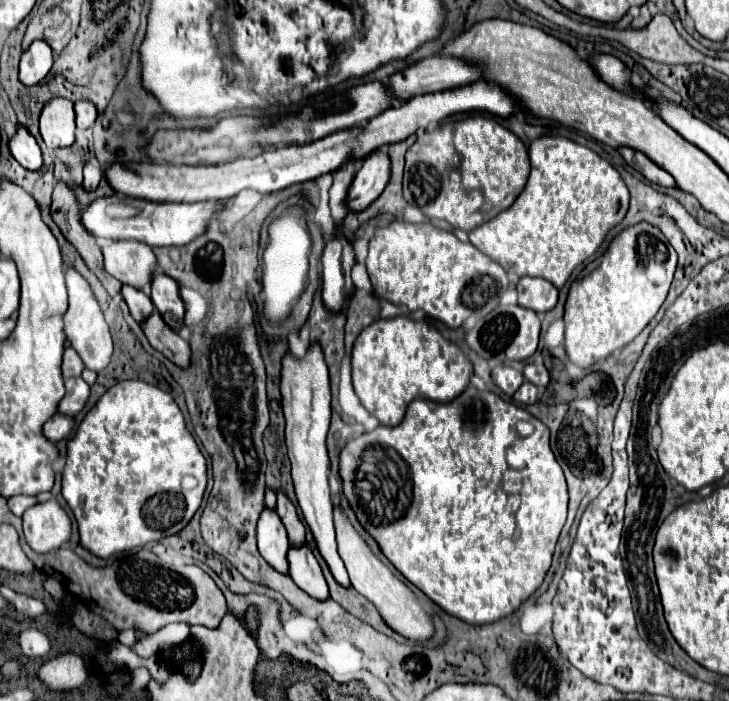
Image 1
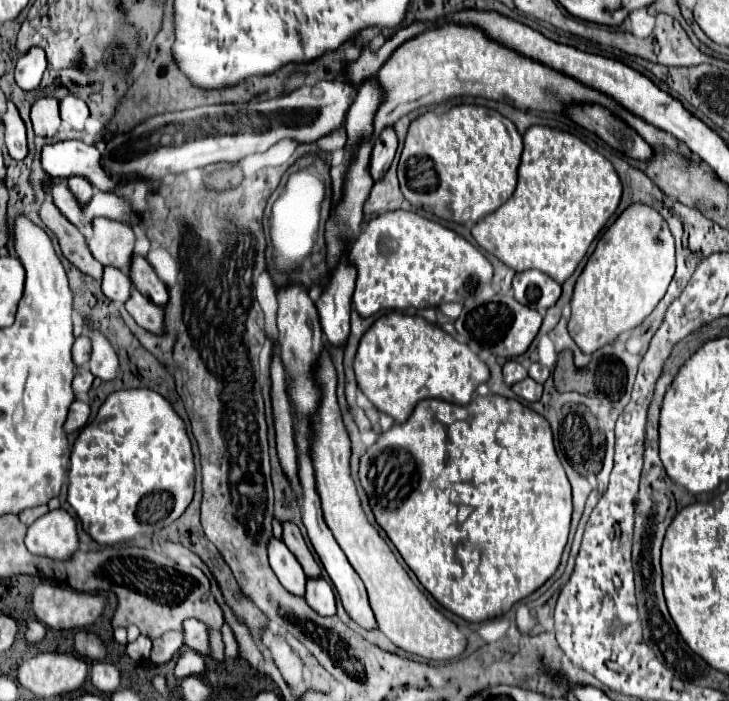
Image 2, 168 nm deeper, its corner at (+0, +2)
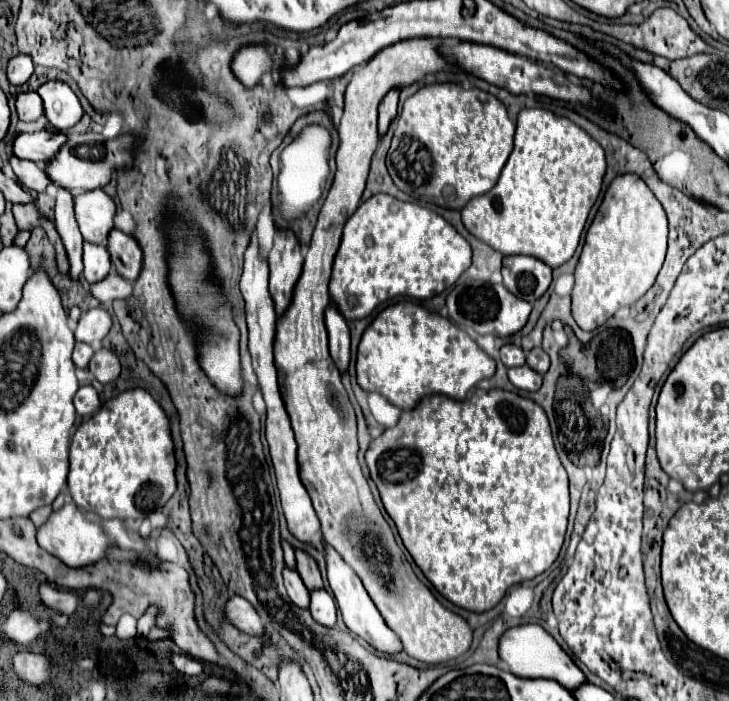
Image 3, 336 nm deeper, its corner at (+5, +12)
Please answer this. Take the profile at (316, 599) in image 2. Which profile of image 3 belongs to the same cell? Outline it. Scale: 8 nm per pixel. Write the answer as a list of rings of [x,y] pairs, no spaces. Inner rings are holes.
[[[325,590],[311,592],[311,616],[325,628],[333,628],[337,622],[337,606],[333,596],[327,594]]]

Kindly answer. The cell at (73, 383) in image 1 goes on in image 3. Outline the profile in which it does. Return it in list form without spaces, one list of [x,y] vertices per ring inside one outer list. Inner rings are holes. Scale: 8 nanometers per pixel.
[[[75,342],[75,350],[73,350],[73,362],[77,368],[87,368],[89,360],[93,356],[93,348],[89,344],[83,342]]]

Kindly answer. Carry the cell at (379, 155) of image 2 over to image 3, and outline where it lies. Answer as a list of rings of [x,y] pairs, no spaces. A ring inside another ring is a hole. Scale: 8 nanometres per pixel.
[[[393,88],[385,94],[385,98],[379,104],[379,134],[387,132],[387,126],[397,114],[397,100],[399,100],[399,88]]]

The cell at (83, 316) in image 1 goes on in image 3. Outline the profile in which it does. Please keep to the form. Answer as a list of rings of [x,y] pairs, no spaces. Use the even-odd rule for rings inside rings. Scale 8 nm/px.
[[[99,348],[95,352],[95,356],[89,362],[89,372],[95,376],[95,380],[99,380],[101,384],[109,384],[113,380],[117,380],[119,372],[121,372],[121,364],[119,358],[107,350],[107,348]]]

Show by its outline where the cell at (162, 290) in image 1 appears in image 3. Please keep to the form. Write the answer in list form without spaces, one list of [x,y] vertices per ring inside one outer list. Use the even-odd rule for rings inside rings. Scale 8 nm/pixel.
[[[113,228],[107,236],[107,252],[111,256],[111,264],[125,280],[135,280],[135,276],[139,276],[143,254],[139,252],[139,244],[133,236]]]

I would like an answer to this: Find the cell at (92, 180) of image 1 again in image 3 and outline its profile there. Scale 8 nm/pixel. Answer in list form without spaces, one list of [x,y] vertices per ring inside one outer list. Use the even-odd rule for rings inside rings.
[[[59,188],[57,194],[57,204],[55,204],[55,228],[63,240],[63,246],[67,250],[69,258],[69,278],[77,280],[83,274],[83,236],[75,224],[75,214],[73,214],[73,204],[71,204],[71,192],[63,192]]]

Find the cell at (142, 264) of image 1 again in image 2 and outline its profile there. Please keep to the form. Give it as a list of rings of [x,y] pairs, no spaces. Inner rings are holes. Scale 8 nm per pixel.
[[[96,218],[92,230],[94,234],[88,242],[92,256],[104,266],[114,266],[130,276],[136,244],[136,234],[132,228],[108,218]]]

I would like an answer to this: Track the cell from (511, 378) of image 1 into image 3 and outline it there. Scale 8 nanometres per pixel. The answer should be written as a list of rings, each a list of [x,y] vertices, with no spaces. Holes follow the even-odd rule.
[[[503,344],[499,348],[501,352],[501,362],[507,366],[507,368],[513,368],[513,366],[523,366],[525,364],[525,352],[521,346],[515,346],[515,344]]]

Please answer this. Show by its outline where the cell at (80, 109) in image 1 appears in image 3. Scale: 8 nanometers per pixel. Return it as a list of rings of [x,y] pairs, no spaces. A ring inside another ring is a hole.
[[[49,80],[37,88],[37,94],[43,100],[45,118],[57,130],[67,130],[75,126],[81,116],[83,108],[75,92],[61,80]]]

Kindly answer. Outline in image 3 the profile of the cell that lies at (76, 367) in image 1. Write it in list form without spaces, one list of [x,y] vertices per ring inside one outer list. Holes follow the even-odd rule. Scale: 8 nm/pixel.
[[[91,308],[81,316],[79,326],[75,330],[75,340],[87,342],[93,348],[99,348],[101,340],[107,336],[111,324],[113,324],[111,314],[105,308]]]

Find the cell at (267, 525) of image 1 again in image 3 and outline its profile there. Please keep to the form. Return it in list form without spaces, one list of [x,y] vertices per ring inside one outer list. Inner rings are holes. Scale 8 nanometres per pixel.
[[[285,568],[283,570],[283,580],[285,580],[285,588],[287,594],[291,598],[291,602],[303,610],[309,610],[309,592],[303,584],[303,580],[299,580],[299,574],[295,570]]]

